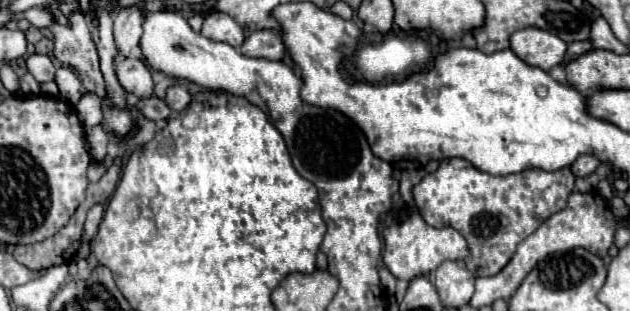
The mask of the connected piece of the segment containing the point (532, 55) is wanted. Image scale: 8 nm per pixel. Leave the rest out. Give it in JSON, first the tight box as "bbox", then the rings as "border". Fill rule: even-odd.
{"bbox":[511,28,567,72],"border":[[[523,28],[511,36],[511,50],[527,64],[543,68],[545,72],[563,64],[567,42],[543,28]]]}

